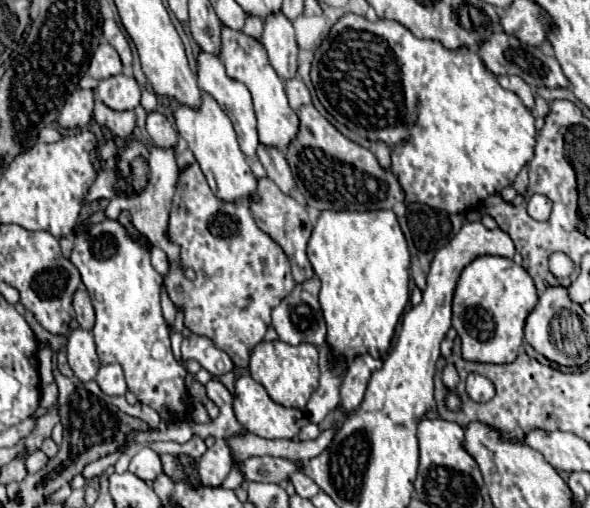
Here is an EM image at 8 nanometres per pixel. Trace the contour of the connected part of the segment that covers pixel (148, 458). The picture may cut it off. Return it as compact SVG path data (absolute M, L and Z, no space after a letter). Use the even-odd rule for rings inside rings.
M144 445L132 455L128 471L134 473L136 477L140 477L142 481L150 483L150 481L154 481L154 477L158 477L158 473L162 473L160 455L156 451L152 451L148 445Z

